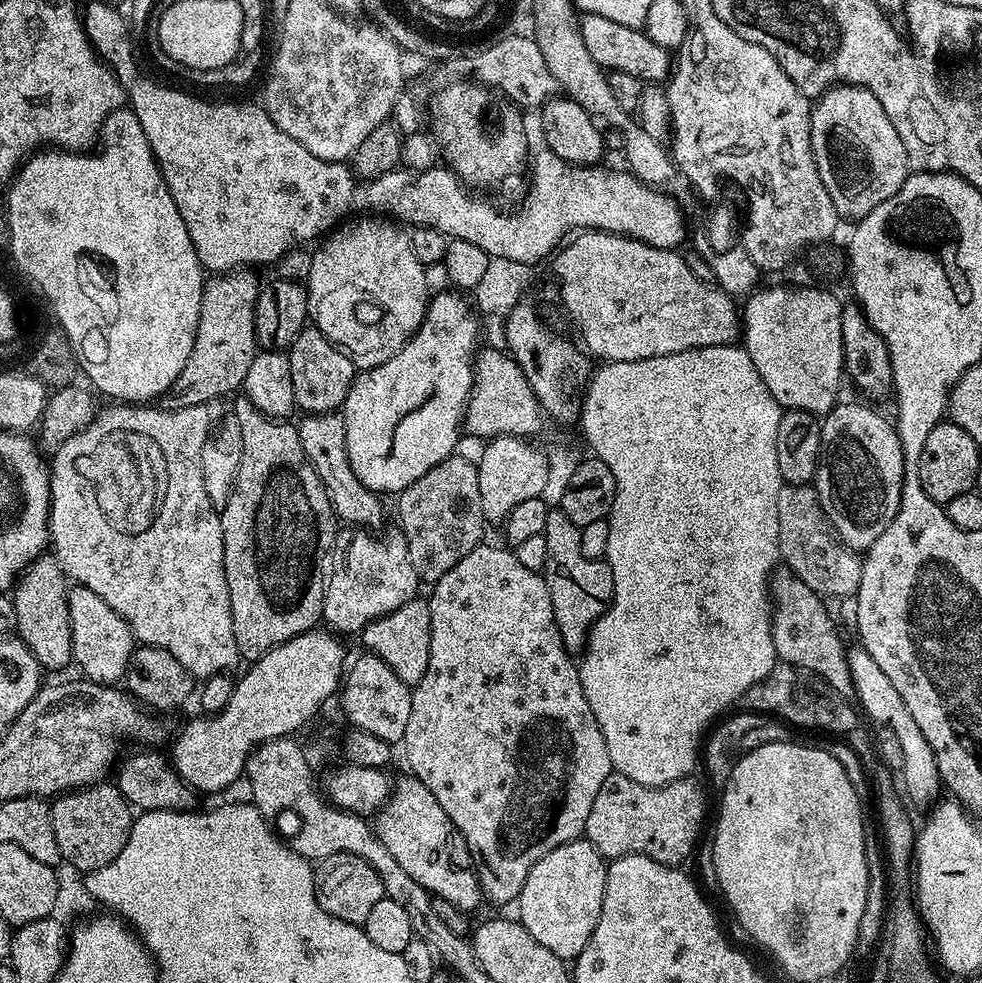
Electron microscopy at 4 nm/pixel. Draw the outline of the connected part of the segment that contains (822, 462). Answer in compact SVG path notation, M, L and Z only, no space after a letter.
M837 403L823 417L820 425L820 457L816 467L814 487L824 517L832 525L833 532L853 550L867 550L871 544L890 526L894 514L898 514L898 502L904 481L904 459L902 442L891 419L879 416L864 404Z

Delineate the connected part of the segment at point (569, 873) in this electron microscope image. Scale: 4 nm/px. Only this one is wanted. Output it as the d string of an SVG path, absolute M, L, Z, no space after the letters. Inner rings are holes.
M587 838L572 840L568 844L558 846L550 850L546 858L534 862L530 874L526 874L526 882L518 897L518 919L527 932L534 934L534 938L538 938L538 942L542 942L546 950L550 950L550 954L565 962L575 961L590 942L594 926L598 926L598 914L602 914L602 898L606 890L607 877L605 857L601 856L600 851Z

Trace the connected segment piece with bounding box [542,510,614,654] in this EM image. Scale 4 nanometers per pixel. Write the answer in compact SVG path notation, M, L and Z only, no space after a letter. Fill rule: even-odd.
M550 510L546 514L546 566L542 575L550 590L550 602L554 602L554 620L562 634L562 642L572 654L579 653L587 645L589 631L596 625L596 619L603 616L614 594L610 566L604 560L591 560L582 554L580 530L564 512Z

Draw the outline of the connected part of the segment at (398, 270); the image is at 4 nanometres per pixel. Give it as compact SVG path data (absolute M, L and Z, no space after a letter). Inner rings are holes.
M364 214L341 223L323 241L325 244L311 253L312 265L306 281L309 317L314 321L314 327L327 340L347 352L352 358L352 363L360 370L382 366L382 362L394 358L394 354L402 350L404 343L416 335L424 316L428 313L430 291L428 292L428 276L424 273L427 272L426 265L418 262L412 237L403 230L405 231L399 223L391 219ZM360 304L373 304L378 311L384 312L381 324L359 324L356 319L360 316Z

